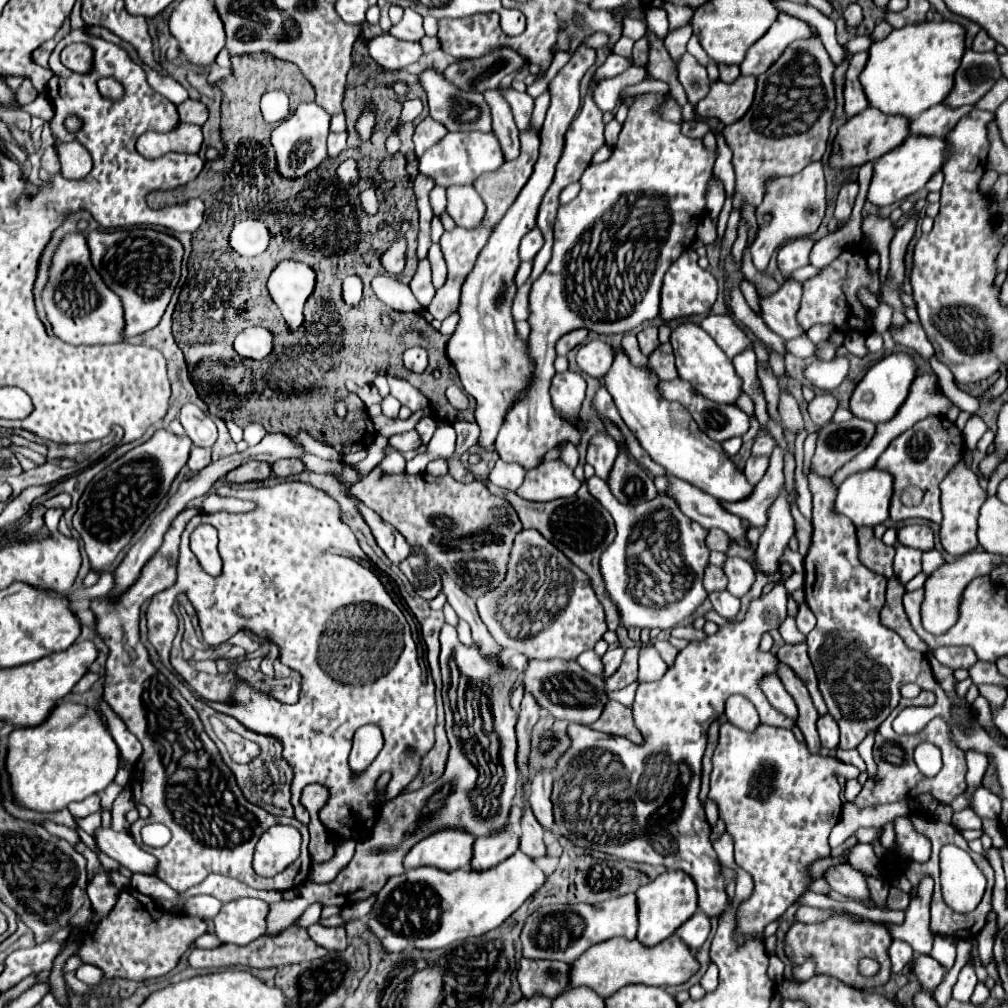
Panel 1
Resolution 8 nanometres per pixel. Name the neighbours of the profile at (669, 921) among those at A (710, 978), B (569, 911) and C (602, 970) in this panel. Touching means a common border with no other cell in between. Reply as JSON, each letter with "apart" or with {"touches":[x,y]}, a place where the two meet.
{"A":"apart","B":{"touches":[637,915]},"C":{"touches":[655,943]}}

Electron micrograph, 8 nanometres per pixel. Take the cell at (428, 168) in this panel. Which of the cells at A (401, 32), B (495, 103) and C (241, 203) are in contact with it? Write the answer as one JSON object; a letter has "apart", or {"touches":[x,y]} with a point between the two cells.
{"A":"apart","B":{"touches":[499,144]},"C":{"touches":[417,166]}}

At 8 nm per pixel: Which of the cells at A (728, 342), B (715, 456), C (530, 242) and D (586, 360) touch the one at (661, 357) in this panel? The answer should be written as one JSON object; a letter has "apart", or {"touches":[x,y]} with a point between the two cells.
{"A":"apart","B":{"touches":[654,371]},"C":"apart","D":"apart"}

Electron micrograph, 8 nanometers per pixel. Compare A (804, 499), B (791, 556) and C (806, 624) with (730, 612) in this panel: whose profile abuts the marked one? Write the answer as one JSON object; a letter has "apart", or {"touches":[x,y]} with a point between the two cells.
{"A":"apart","B":"apart","C":"apart"}

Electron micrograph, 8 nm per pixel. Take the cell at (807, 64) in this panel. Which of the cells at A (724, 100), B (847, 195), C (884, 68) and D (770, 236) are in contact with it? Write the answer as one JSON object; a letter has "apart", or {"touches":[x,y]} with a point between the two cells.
{"A":{"touches":[749,107]},"B":"apart","C":"apart","D":{"touches":[784,176]}}

